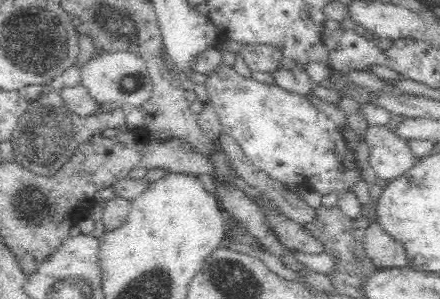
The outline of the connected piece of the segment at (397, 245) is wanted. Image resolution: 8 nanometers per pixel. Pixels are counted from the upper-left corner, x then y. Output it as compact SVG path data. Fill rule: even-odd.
M376 222L365 228L364 249L369 260L378 269L401 268L408 264L405 249L401 242L383 232Z

